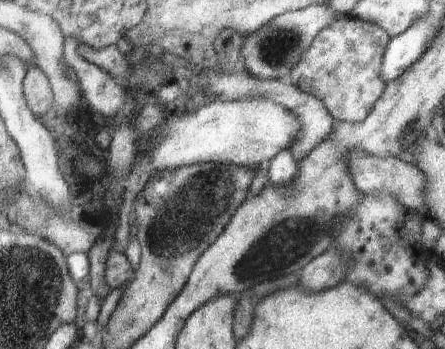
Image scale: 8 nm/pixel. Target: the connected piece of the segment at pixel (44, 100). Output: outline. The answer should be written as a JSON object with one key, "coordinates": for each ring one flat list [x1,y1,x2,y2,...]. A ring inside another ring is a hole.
{"coordinates":[[29,67,24,78,27,106,36,117,41,117,54,106,54,94,47,75,39,67]]}

